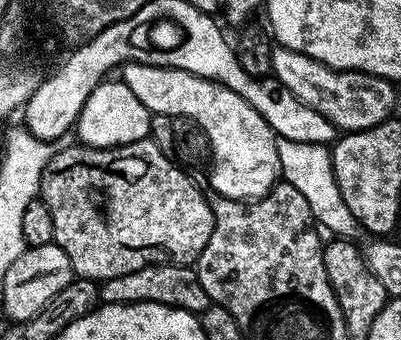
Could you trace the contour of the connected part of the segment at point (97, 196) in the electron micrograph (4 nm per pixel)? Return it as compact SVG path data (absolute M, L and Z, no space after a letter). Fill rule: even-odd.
M151 139L113 149L92 149L83 143L75 144L53 152L44 168L39 192L46 207L50 207L54 243L66 251L73 274L103 283L148 265L192 265L216 226L209 198L204 198L205 190L191 176L188 178L172 162L173 158L163 153Z

